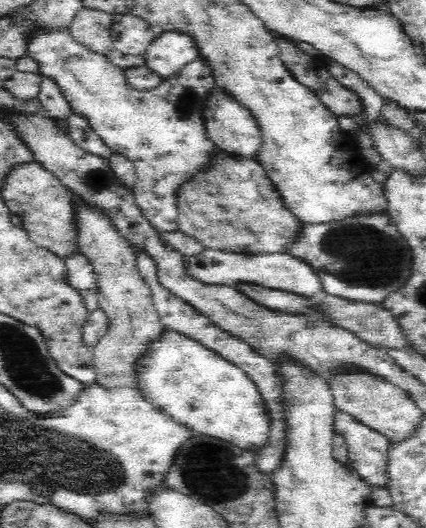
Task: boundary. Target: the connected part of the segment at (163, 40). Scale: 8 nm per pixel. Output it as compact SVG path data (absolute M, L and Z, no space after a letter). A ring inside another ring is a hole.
M164 33L153 39L144 53L146 65L163 80L180 73L188 63L198 59L196 46L181 33Z

